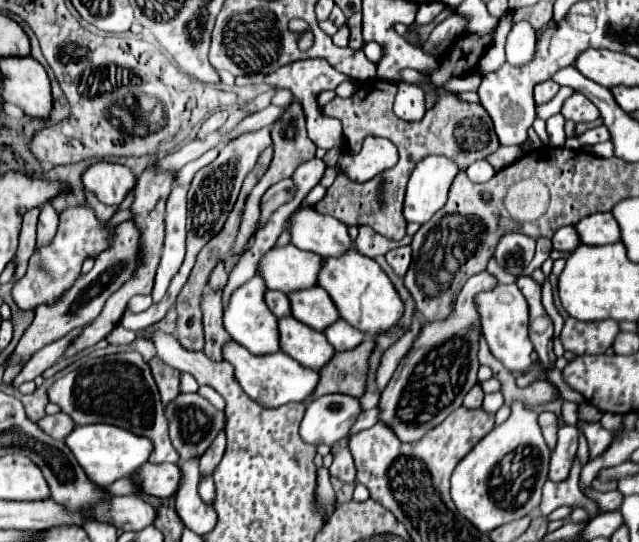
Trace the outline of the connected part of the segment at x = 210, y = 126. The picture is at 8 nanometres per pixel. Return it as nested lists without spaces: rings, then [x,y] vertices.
[[[222,110],[222,112],[216,112],[216,114],[212,114],[204,124],[202,124],[202,128],[200,128],[200,132],[198,132],[198,140],[204,140],[208,134],[212,134],[212,132],[216,132],[222,124],[224,124],[224,120],[226,120],[226,116],[228,116],[228,112],[226,110]]]

